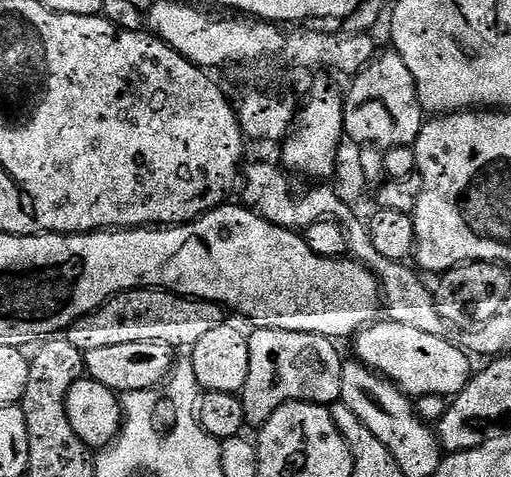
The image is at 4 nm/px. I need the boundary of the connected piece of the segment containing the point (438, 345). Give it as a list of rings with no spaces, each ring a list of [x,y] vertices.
[[[388,318],[378,319],[377,323],[370,324],[357,333],[355,343],[357,343],[356,359],[365,364],[372,372],[378,372],[385,379],[396,384],[406,396],[410,398],[422,398],[429,395],[437,395],[444,398],[457,396],[467,386],[470,376],[474,375],[474,361],[470,353],[461,347],[460,343],[452,339],[435,334],[426,334],[423,330],[415,330],[411,326],[403,326],[399,322]]]

